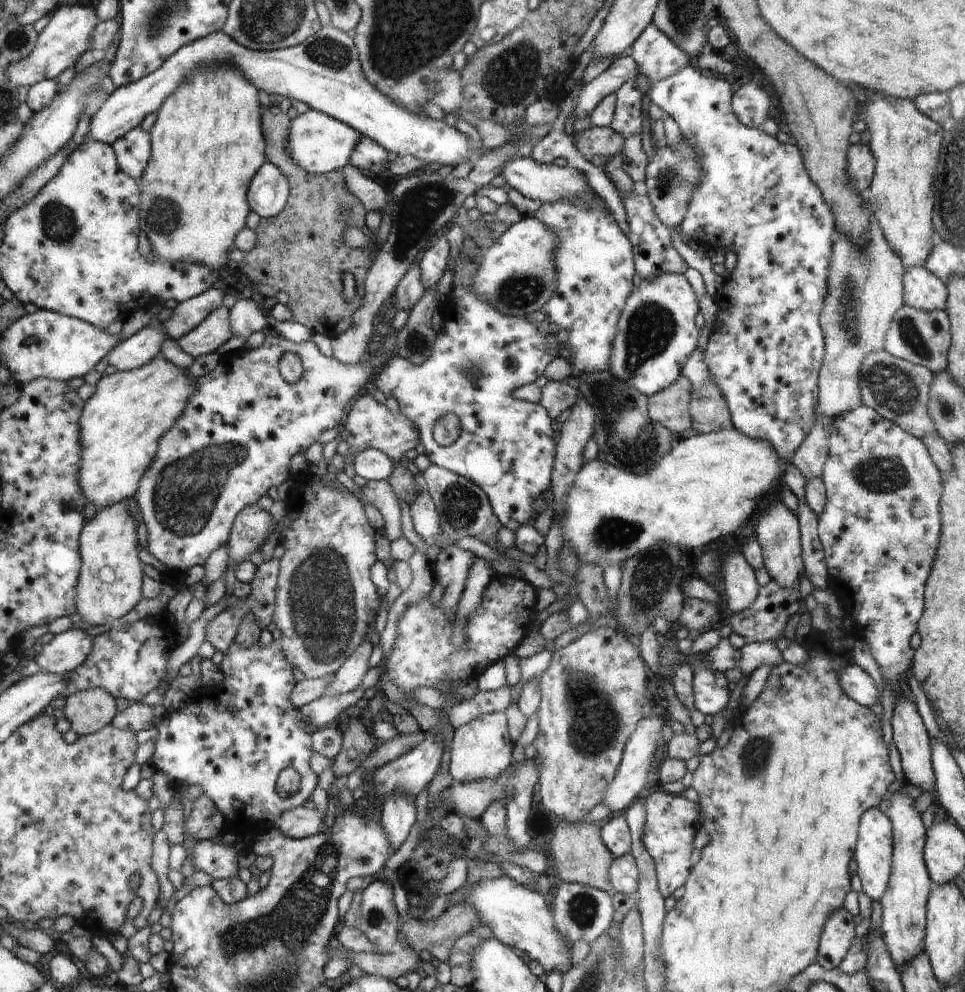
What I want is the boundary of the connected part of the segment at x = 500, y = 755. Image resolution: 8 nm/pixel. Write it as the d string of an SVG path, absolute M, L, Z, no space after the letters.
M505 711L479 716L452 731L449 772L453 780L459 783L496 778L513 763L513 746Z

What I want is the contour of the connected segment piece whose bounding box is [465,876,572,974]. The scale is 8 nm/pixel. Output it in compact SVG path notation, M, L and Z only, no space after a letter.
M508 876L484 881L470 889L466 902L481 916L482 924L491 928L495 938L509 947L515 947L520 954L528 954L532 961L545 968L547 973L558 970L564 974L570 966L571 948L555 927L554 914L548 910L544 897Z

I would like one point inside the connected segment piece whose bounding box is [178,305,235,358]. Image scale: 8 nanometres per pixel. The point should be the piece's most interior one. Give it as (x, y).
(217, 330)

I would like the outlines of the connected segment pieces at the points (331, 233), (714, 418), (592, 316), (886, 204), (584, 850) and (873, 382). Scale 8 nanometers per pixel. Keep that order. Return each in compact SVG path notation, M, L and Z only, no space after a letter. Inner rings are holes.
M272 104L268 108L263 108L263 130L267 143L268 160L275 163L286 175L287 181L290 183L290 196L282 213L276 214L275 217L261 219L258 223L255 228L256 245L250 252L247 252L239 265L248 278L256 283L260 294L266 292L264 288L276 288L276 292L284 291L288 294L290 300L287 306L292 311L294 322L304 324L306 328L310 328L312 334L326 334L333 339L352 326L354 314L363 304L366 276L370 266L374 263L378 246L375 242L375 232L366 228L366 207L362 206L362 200L356 197L347 186L343 169L315 175L304 170L291 157L290 151L287 150L288 138L290 138L290 120L288 113L283 112L279 105ZM346 227L358 227L366 235L369 244L359 249L347 247L343 242L343 232ZM343 271L352 272L356 282L356 295L350 301L346 301L343 295L342 278L340 278Z
M697 348L687 356L681 374L692 382L694 390L694 398L690 402L693 432L715 433L732 428L727 400L709 373L704 351Z
M564 201L557 203L542 203L540 208L538 208L538 211L534 214L534 217L536 217L538 220L541 220L544 224L546 224L547 227L550 227L557 234L557 239L559 240L555 250L555 265L559 271L559 283L557 284L557 289L554 293L554 296L544 306L547 312L547 316L551 320L551 333L557 333L557 335L561 335L566 342L566 346L569 345L572 352L572 360L574 360L572 367L575 369L577 374L608 371L610 370L610 358L614 340L617 334L619 318L623 314L623 310L626 306L626 300L628 296L632 294L632 288L634 288L634 282L632 282L632 278L634 278L635 262L632 262L632 254L630 254L630 252L633 251L633 246L630 246L630 238L626 238L626 236L624 236L622 228L620 228L616 218L614 218L613 214L608 208L606 208L606 206L598 207L597 205L590 204L586 207L577 207L575 204Z
M871 92L863 120L875 155L875 176L868 188L869 208L877 218L892 248L900 254L904 268L922 267L938 242L934 230L934 186L938 184L938 160L945 130L924 115L910 99Z
M560 819L550 848L552 848L552 858L554 858L556 870L565 883L580 883L613 896L614 884L610 879L610 868L615 859L603 841L600 824L590 819L580 823L567 823Z
M885 349L874 351L864 357L860 386L862 387L862 399L867 407L875 410L882 418L893 422L903 428L908 434L922 440L926 435L940 436L936 425L929 413L929 401L931 400L931 386L935 381L935 374L920 365L892 356Z

